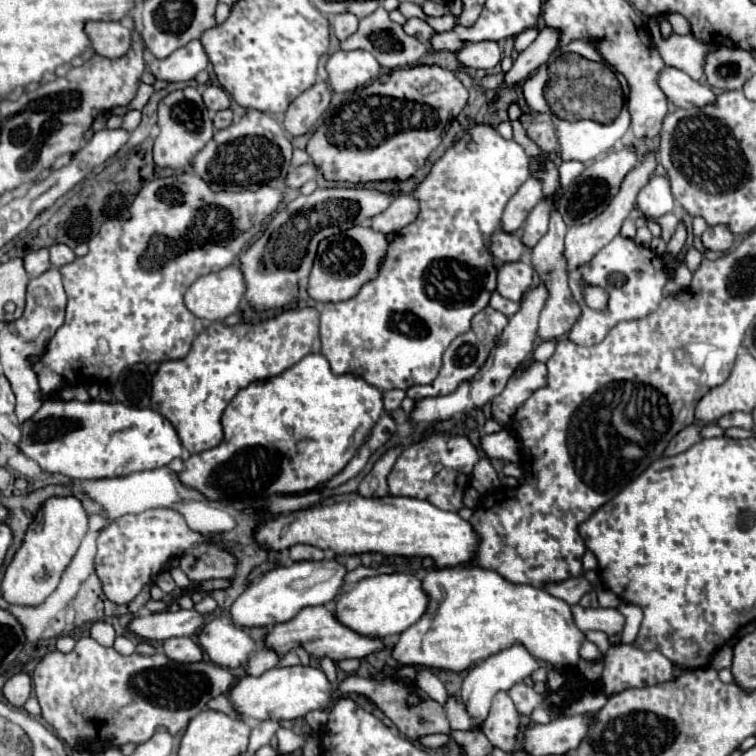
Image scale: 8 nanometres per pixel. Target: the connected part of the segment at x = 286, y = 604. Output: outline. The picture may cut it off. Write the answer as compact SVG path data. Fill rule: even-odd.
M337 559L297 561L293 565L279 565L267 571L265 575L261 575L259 581L251 583L239 595L239 599L229 609L231 619L241 627L271 627L275 623L289 621L303 607L315 607L315 605L325 605L333 601L343 589L345 573L347 569ZM329 569L333 571L331 575L329 575Z

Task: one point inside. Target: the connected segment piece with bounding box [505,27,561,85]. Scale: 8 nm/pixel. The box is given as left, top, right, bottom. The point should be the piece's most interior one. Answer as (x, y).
(539, 51)

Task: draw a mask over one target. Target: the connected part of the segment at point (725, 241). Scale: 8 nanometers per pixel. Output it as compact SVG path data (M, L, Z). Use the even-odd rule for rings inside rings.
M715 225L715 227L707 227L705 233L701 235L703 247L711 249L711 251L727 251L733 245L733 235L729 233L729 229L725 229L725 225Z

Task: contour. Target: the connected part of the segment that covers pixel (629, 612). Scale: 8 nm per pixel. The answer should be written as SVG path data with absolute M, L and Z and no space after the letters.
M621 603L617 607L617 611L625 617L625 625L623 625L623 631L619 633L619 637L623 643L631 643L639 631L639 625L641 625L641 609L637 609L637 605Z

